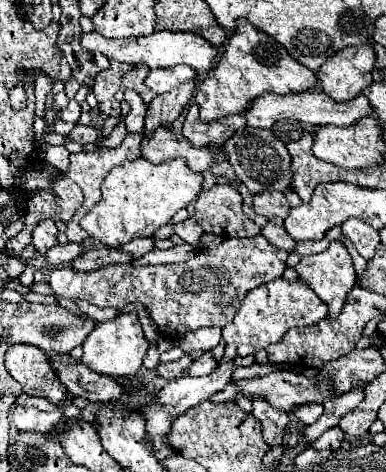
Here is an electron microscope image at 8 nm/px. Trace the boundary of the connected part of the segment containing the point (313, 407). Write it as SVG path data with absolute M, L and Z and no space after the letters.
M301 404L293 410L293 416L303 424L313 424L321 416L321 412L323 412L321 404Z

